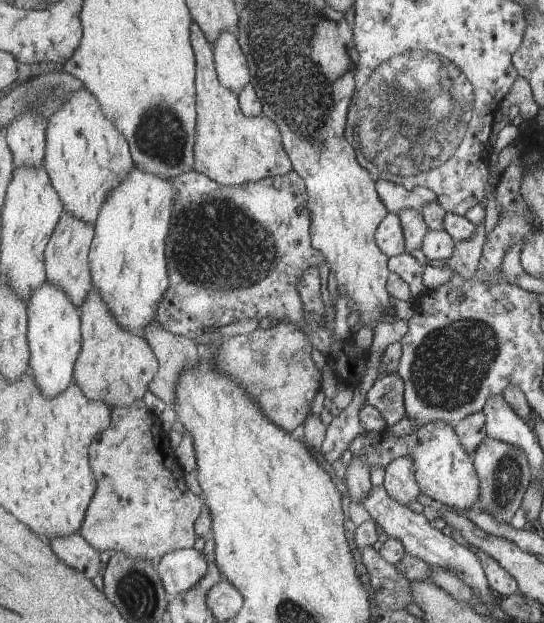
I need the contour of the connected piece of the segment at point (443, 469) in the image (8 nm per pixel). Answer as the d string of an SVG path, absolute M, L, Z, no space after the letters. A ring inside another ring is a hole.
M433 421L406 437L396 437L387 433L371 432L369 436L358 436L349 448L353 457L363 457L374 470L380 466L387 468L401 457L413 457L416 464L416 478L421 492L441 504L457 506L461 510L477 510L482 496L482 484L474 463L473 454L462 443L454 425L443 421Z

